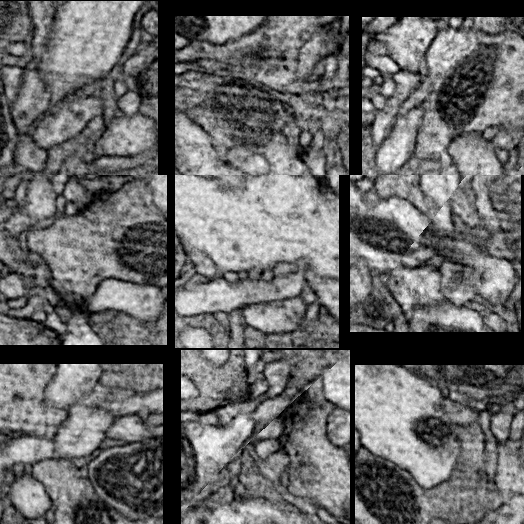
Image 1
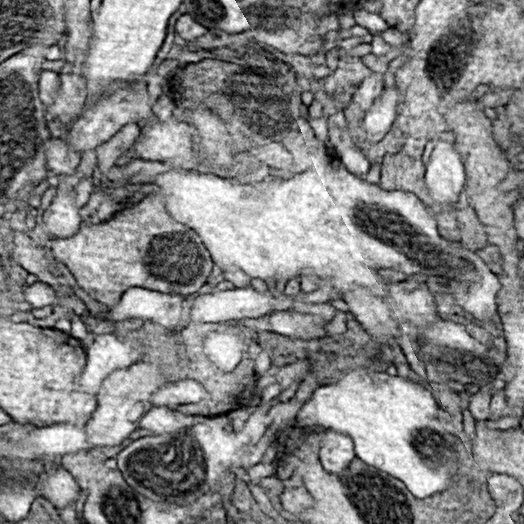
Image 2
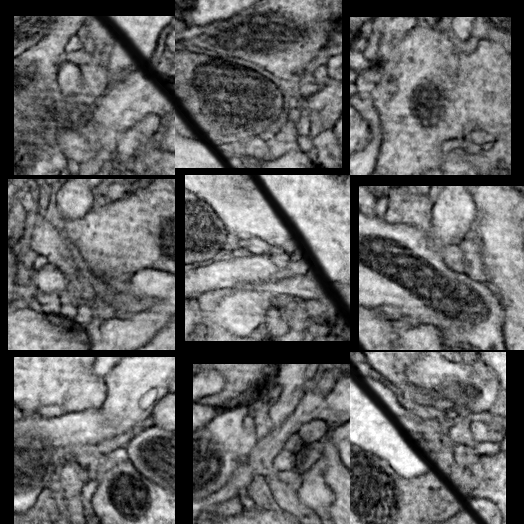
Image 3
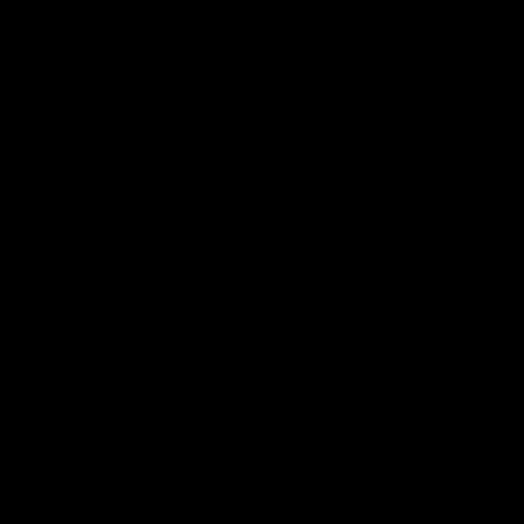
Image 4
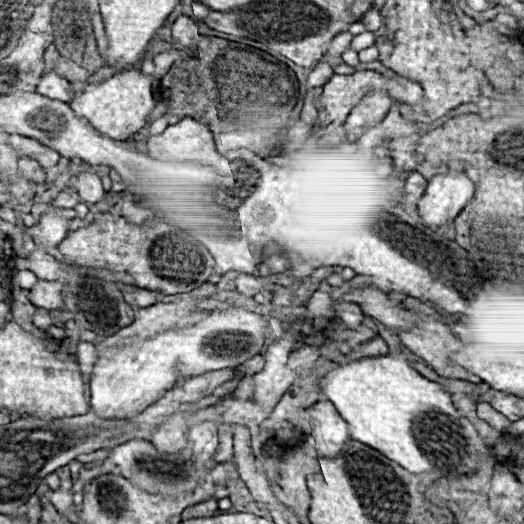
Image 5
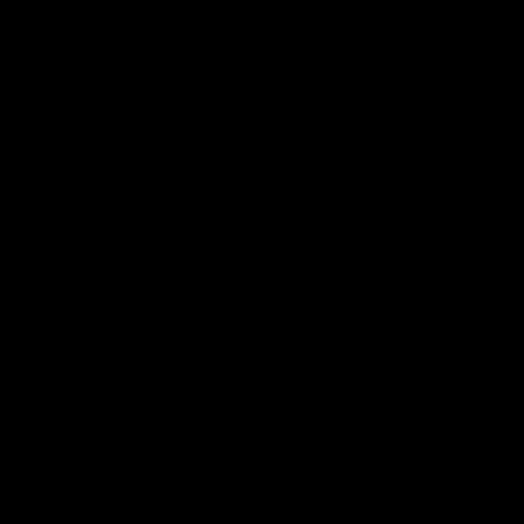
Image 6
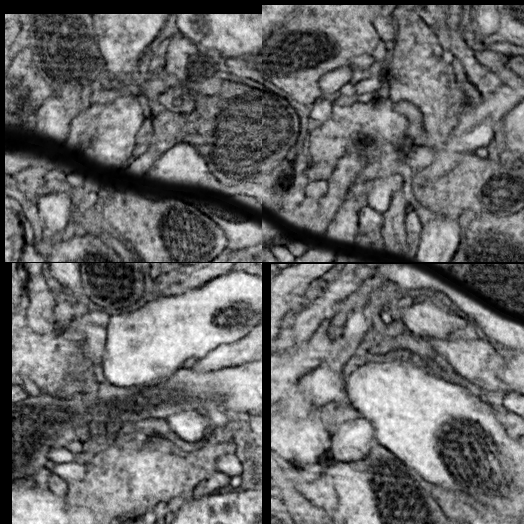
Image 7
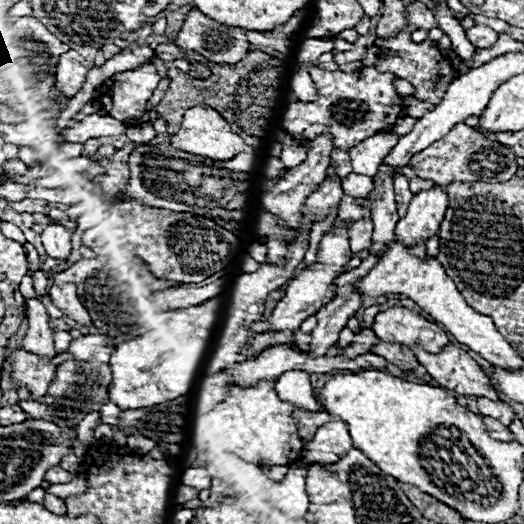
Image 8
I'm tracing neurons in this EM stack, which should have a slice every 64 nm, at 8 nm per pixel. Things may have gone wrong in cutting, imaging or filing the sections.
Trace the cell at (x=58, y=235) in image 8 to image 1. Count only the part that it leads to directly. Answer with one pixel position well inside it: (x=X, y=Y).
(x=41, y=201)

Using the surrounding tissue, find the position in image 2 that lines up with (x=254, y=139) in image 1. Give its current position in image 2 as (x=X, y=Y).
(x=272, y=127)

